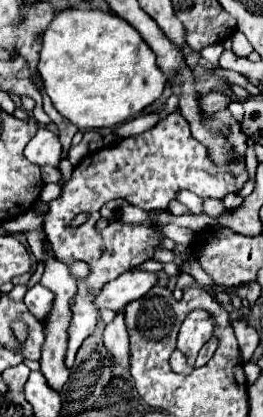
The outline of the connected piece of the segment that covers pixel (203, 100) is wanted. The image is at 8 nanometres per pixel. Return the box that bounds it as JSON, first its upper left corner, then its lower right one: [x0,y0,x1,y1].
[199,92,231,112]

